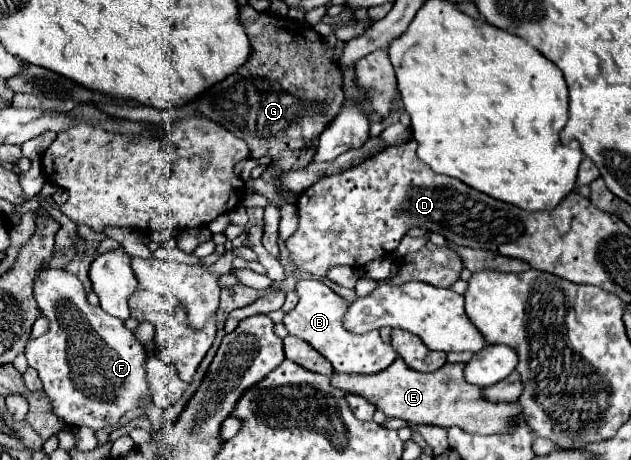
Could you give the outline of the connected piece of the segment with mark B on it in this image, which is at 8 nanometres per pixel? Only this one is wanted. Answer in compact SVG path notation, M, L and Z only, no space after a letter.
M307 279L297 283L299 303L293 311L285 313L283 321L287 325L287 331L299 339L305 339L313 349L317 349L323 357L329 359L335 371L347 371L347 373L377 373L389 367L397 359L397 351L393 351L391 345L383 343L377 329L367 331L365 335L353 335L345 329L343 317L349 309L349 301L337 295L333 289L329 289L323 281Z

